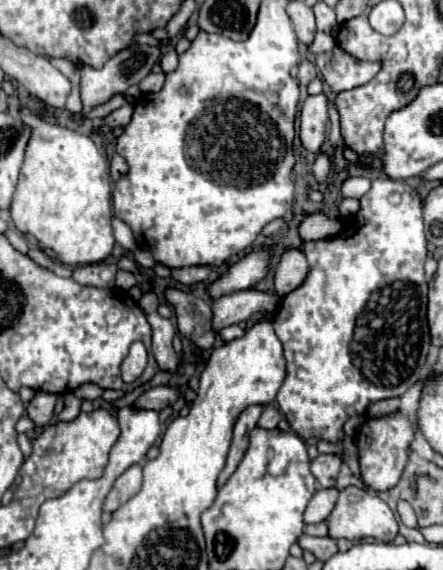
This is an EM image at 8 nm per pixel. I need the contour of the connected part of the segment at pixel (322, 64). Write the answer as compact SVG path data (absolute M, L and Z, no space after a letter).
M335 46L331 52L317 56L317 68L333 92L343 92L367 84L379 72L381 64L361 62Z

